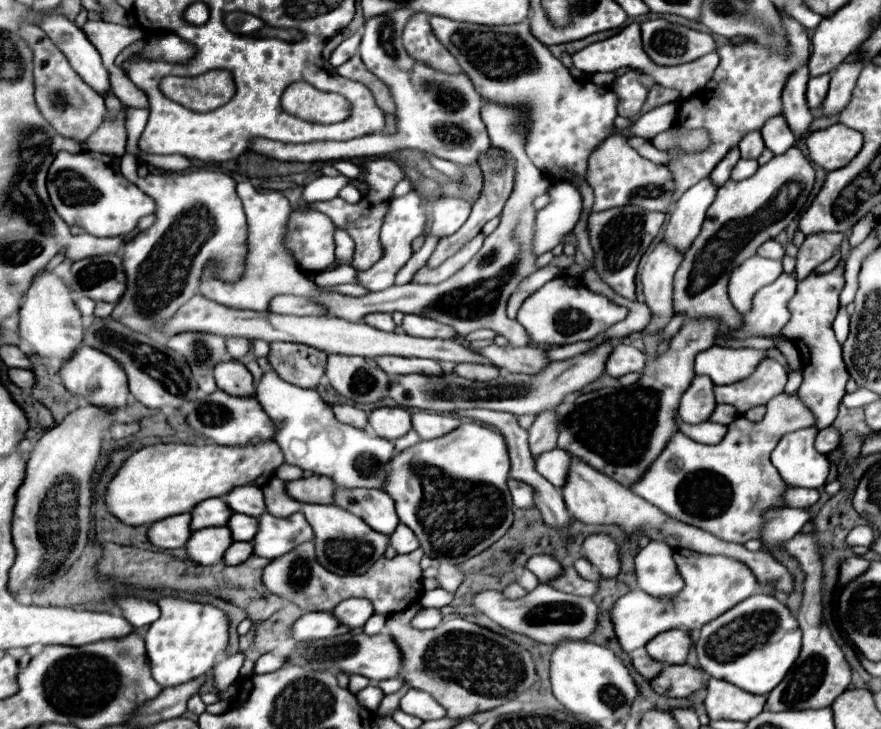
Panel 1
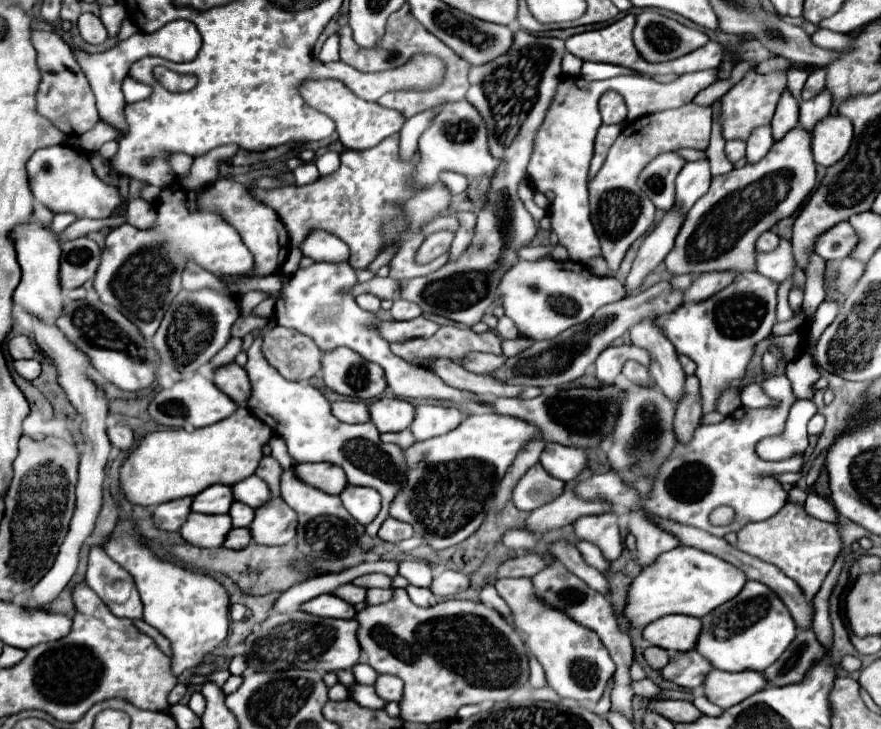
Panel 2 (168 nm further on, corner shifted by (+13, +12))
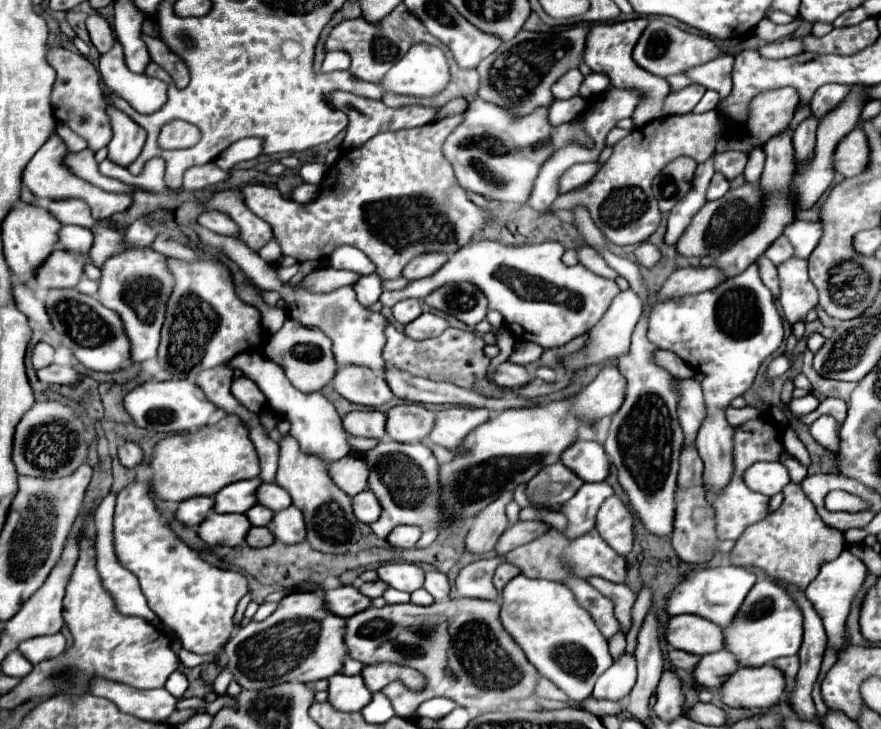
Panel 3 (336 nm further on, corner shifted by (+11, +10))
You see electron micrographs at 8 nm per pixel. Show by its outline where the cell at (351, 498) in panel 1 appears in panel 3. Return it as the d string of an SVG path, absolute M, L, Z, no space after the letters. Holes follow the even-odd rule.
M363 490L361 494L353 496L353 512L361 522L371 524L379 518L381 506L379 506L379 502L371 490Z

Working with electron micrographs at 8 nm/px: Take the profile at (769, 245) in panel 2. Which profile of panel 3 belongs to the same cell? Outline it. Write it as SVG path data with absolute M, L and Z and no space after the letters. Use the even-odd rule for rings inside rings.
M781 236L781 238L777 238L777 242L773 242L773 246L769 246L769 250L765 252L765 256L773 264L779 266L779 264L787 262L789 258L793 258L793 246L791 246L791 242L785 236Z

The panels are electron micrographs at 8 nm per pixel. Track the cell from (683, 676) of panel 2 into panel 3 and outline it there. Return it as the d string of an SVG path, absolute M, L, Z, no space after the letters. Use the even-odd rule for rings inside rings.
M721 650L721 652L705 654L697 664L697 668L693 670L693 676L699 686L711 690L721 686L737 668L739 662L735 660L735 656L729 654L729 650Z

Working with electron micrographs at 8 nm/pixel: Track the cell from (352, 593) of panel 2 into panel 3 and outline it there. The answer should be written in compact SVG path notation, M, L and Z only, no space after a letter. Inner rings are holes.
M375 580L375 582L365 582L359 586L361 592L365 592L369 598L377 598L383 596L383 592L389 588L389 584L385 584L383 580Z

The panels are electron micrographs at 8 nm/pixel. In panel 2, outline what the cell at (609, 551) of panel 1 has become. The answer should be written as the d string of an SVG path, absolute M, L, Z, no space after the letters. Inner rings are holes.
M599 514L599 516L581 516L579 520L573 522L573 534L577 538L577 542L591 542L595 544L601 554L607 558L607 560L617 560L623 546L621 546L621 534L619 534L619 524L617 524L617 516L615 514Z

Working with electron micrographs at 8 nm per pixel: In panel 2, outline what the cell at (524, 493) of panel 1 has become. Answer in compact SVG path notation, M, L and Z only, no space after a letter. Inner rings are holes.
M541 464L531 466L523 478L513 488L513 504L519 510L535 510L559 496L563 490L561 480L555 480L553 476L547 476L547 472L541 468ZM547 484L549 484L549 498L547 498Z

